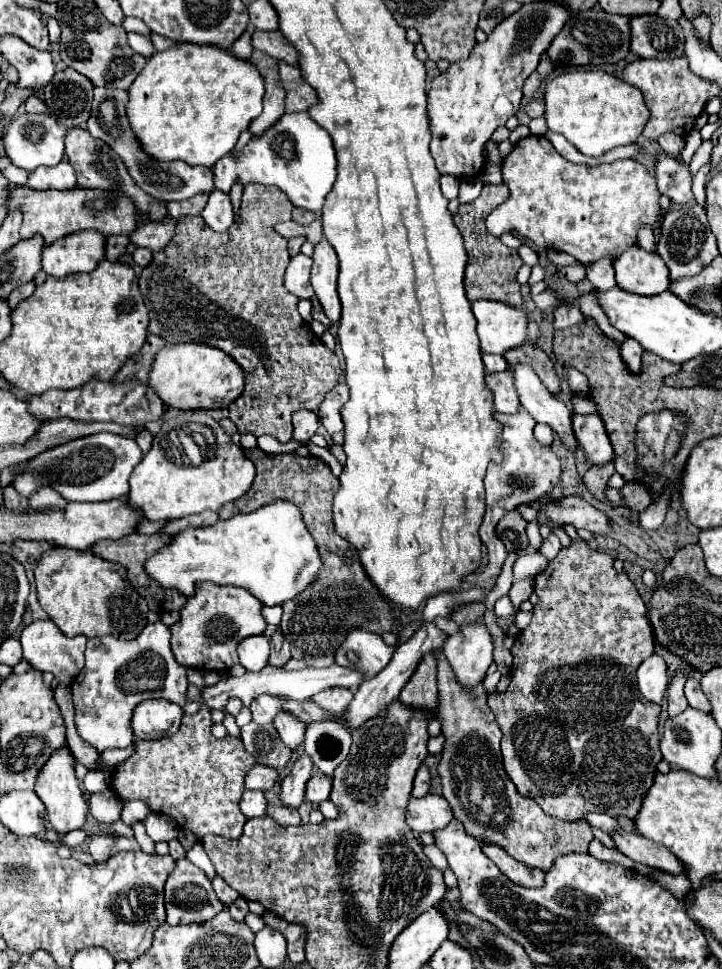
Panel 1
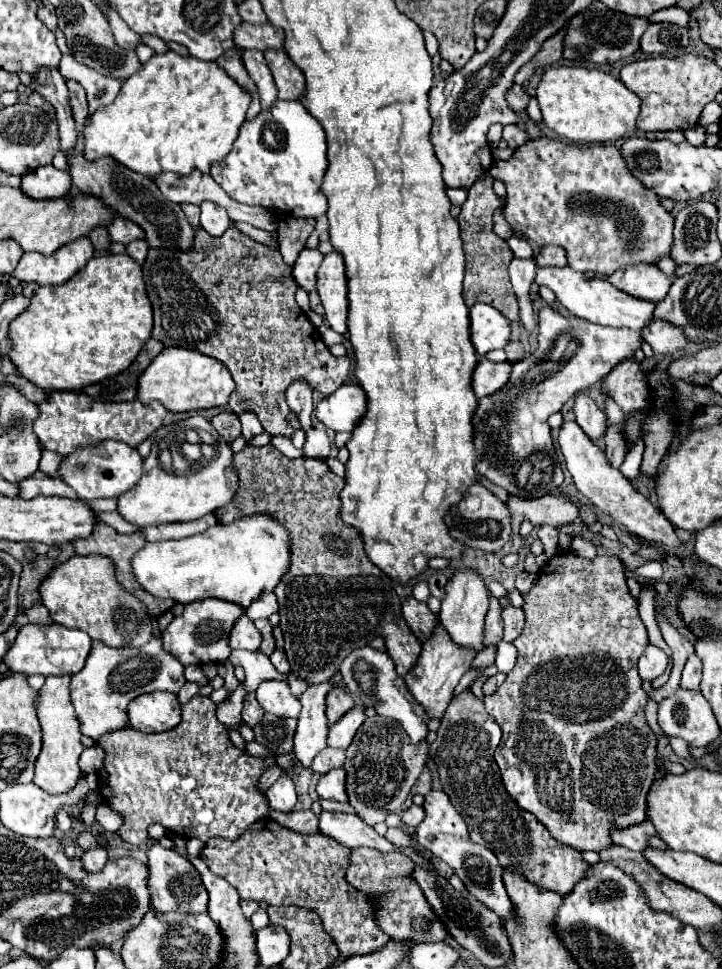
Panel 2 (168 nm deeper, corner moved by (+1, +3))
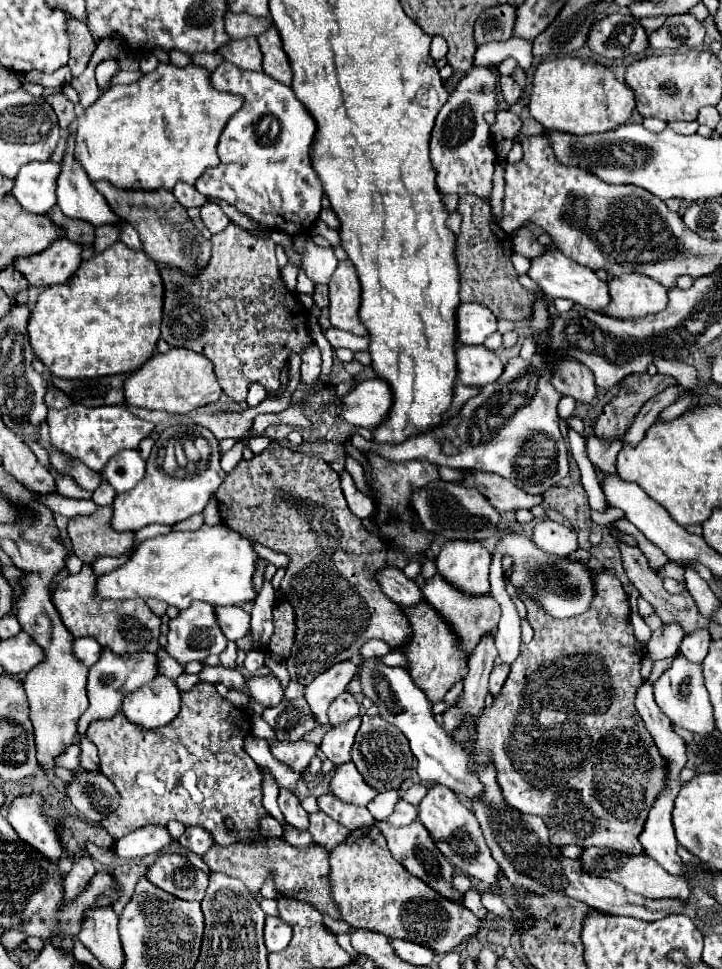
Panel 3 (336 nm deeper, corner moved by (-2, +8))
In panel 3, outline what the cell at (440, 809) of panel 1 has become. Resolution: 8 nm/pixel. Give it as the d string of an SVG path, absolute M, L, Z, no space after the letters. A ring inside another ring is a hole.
M399 799L397 805L395 805L395 811L387 817L387 823L389 825L395 825L395 827L403 827L403 825L409 825L417 819L417 807Z

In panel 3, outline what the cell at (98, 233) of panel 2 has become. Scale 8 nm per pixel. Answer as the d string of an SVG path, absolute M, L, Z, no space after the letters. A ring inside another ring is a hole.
M57 205L47 213L47 217L49 217L55 225L59 225L59 227L63 227L63 229L65 229L65 237L69 237L71 241L75 241L75 243L79 243L79 245L83 245L83 247L91 247L95 229L93 229L89 223L73 221L73 219L63 217Z

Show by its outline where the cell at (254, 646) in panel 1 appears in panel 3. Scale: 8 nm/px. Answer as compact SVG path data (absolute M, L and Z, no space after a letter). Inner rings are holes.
M217 607L215 617L229 641L237 641L249 631L249 613L245 613L241 607Z

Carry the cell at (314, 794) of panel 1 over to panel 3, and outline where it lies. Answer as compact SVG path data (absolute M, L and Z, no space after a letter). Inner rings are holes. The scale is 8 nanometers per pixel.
M345 763L343 767L335 769L335 775L331 777L331 791L341 801L361 807L365 807L377 795L377 789L365 783L353 763Z

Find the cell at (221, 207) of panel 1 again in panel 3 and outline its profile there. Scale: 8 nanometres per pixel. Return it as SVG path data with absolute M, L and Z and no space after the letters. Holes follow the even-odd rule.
M205 203L201 207L201 219L205 223L205 227L211 231L211 233L219 233L223 231L227 225L229 225L229 219L227 215L221 211L219 205L215 203Z

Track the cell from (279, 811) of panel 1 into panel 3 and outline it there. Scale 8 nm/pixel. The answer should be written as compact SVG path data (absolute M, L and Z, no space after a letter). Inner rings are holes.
M319 811L309 815L309 833L319 847L333 851L349 835L349 829L339 825L335 819L325 815L323 811Z

